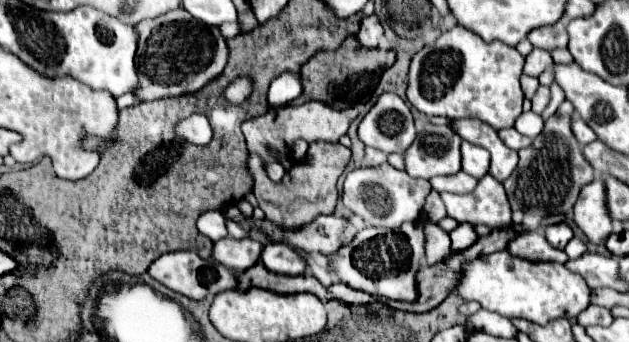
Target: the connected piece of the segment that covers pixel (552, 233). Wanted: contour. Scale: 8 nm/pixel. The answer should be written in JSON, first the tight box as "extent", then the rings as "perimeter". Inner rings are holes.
{"extent":[546,223,574,249],"perimeter":[[[556,223],[556,225],[550,225],[546,227],[546,239],[550,241],[552,247],[558,247],[558,249],[564,249],[566,243],[574,237],[574,231],[570,225],[566,223]]]}

